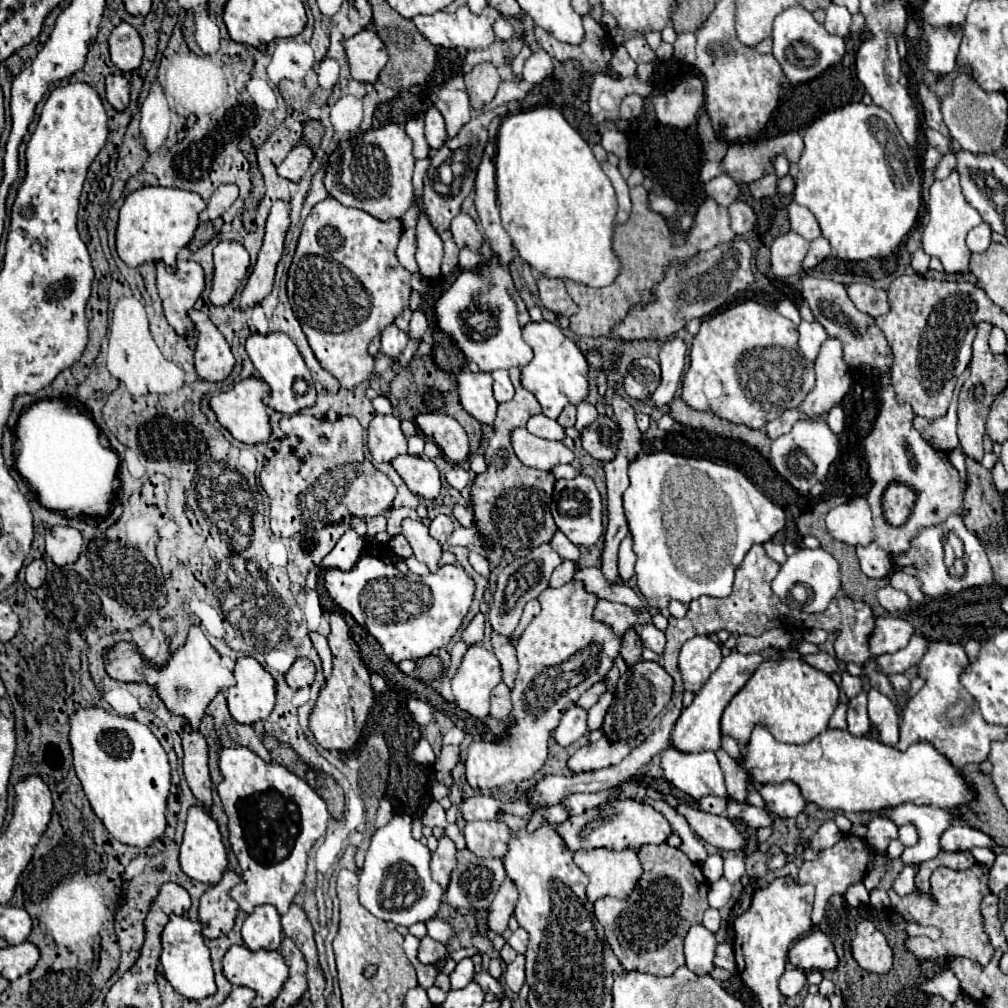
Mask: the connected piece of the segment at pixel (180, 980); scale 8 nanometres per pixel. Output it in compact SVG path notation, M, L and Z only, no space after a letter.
M172 914L170 922L166 924L166 928L162 932L162 956L160 956L160 962L162 962L162 968L164 968L166 980L184 998L202 1000L202 998L208 998L208 996L212 996L216 992L210 950L208 950L208 946L204 942L200 922L192 922L186 916L174 916Z

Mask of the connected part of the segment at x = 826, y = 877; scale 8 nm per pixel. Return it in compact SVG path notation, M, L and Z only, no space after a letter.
M846 834L842 836L832 848L822 850L820 856L812 862L804 862L798 874L800 884L812 884L816 888L816 898L814 898L814 910L812 910L812 922L818 926L824 920L826 914L826 904L830 900L830 896L834 894L846 894L846 890L856 884L862 882L864 874L868 872L868 864L872 862L874 852L870 850L870 846L864 842L864 838L856 838L854 834Z

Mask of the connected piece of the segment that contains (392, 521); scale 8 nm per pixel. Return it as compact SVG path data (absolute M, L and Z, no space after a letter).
M396 508L396 510L392 510L390 514L388 514L388 532L400 532L402 530L402 520L406 520L406 518L410 518L410 520L416 520L418 518L418 514L416 514L416 510L412 510L412 508Z

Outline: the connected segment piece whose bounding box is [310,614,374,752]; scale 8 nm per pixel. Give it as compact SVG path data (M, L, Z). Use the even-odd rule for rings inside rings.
M330 614L330 626L332 632L328 636L328 644L334 656L334 670L318 696L314 712L310 714L310 730L322 748L348 752L356 748L362 736L366 718L374 706L374 690L370 684L370 672L360 658L358 644L354 642L346 620L340 614Z

